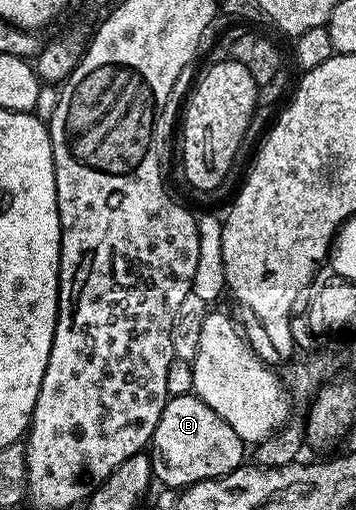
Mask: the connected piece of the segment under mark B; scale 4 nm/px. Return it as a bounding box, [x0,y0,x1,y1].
[153,394,244,490]

